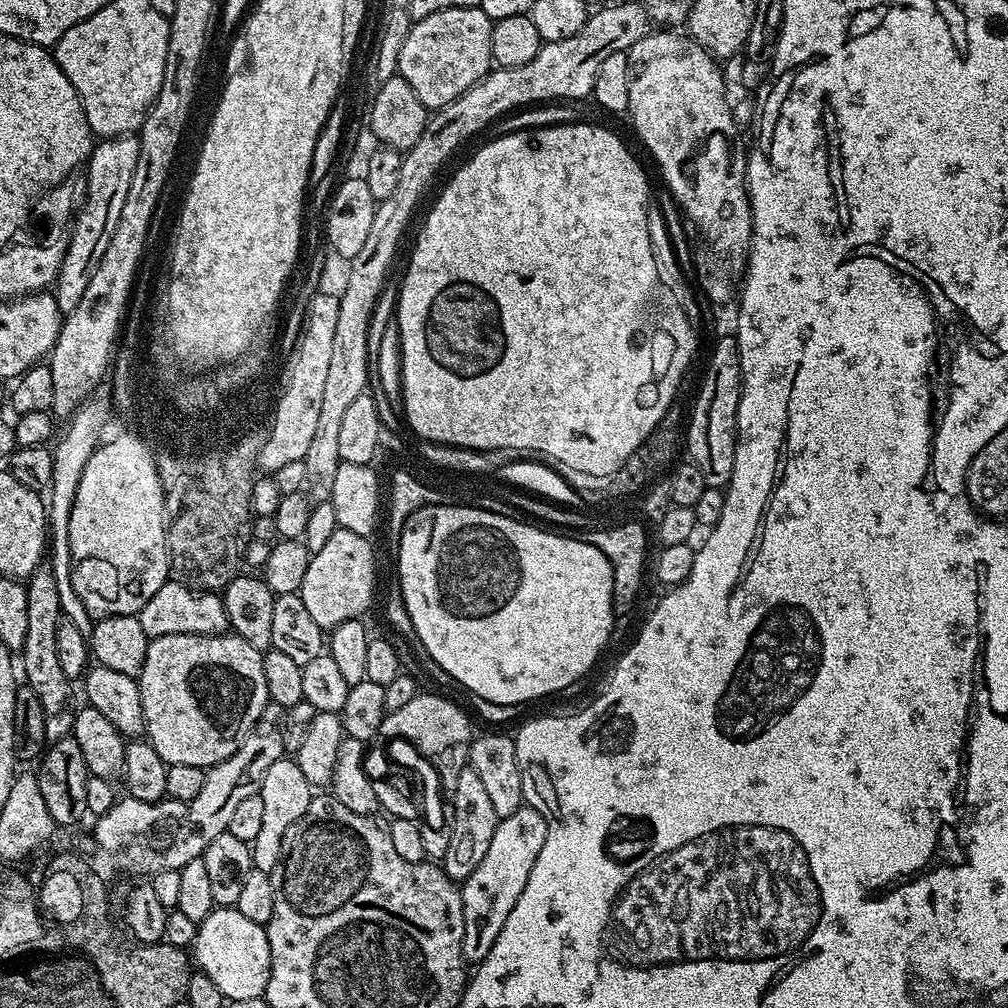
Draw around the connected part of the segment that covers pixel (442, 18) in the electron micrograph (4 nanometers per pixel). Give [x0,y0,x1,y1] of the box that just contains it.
[398,6,493,108]

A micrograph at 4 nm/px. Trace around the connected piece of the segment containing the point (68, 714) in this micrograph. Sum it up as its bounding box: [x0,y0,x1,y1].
[22,566,77,742]

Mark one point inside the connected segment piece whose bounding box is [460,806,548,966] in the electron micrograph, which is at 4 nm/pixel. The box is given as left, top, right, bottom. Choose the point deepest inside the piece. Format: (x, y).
(488, 895)

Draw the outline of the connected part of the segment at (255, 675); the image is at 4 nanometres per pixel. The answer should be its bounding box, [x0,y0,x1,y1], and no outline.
[139,634,270,769]

